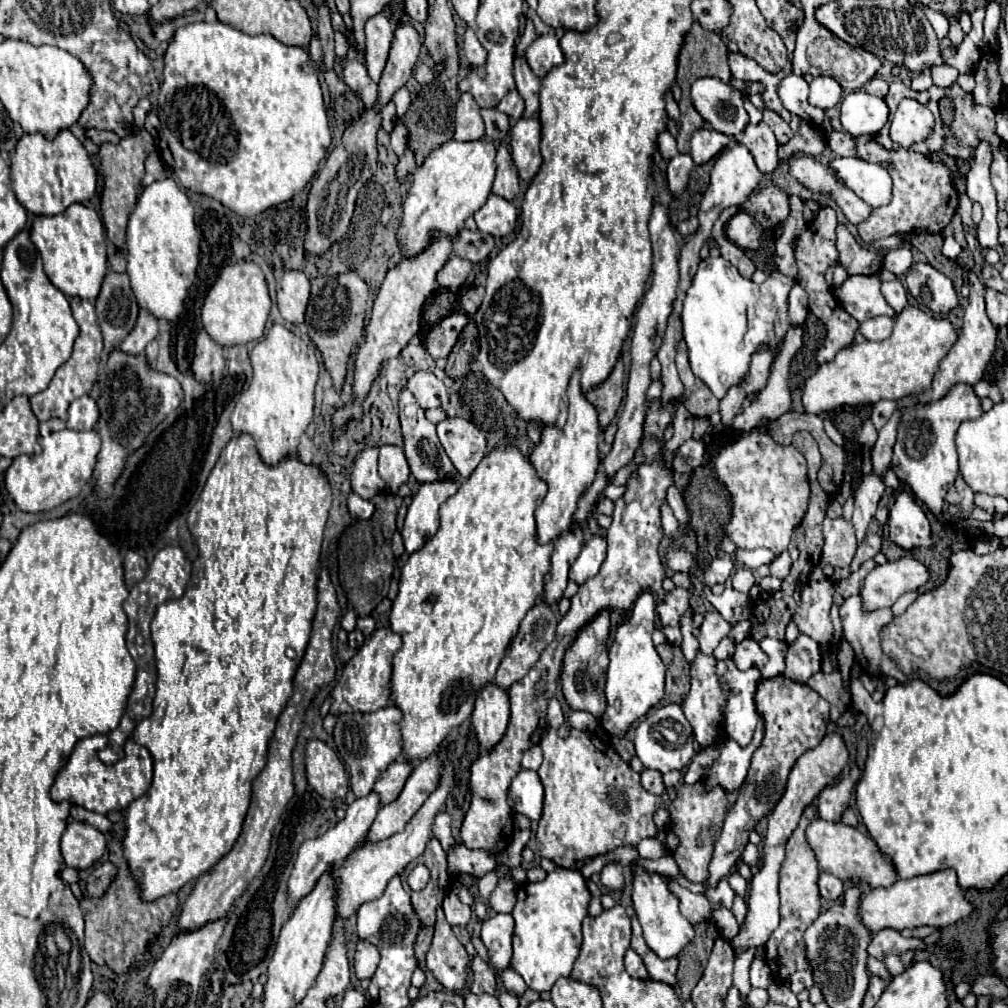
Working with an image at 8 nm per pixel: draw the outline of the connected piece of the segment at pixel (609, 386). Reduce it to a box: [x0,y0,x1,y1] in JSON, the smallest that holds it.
[585,360,625,430]

